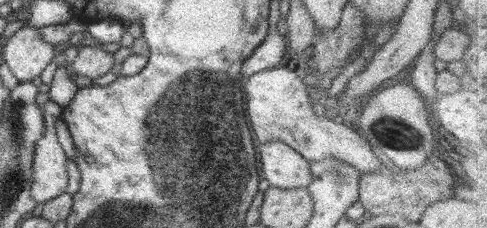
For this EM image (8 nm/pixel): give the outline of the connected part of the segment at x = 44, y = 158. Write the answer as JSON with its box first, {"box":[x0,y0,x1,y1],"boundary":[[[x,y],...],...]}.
{"box":[32,100,68,202],"boundary":[[[49,100],[44,106],[45,132],[37,141],[32,162],[32,192],[36,202],[43,202],[66,193],[68,157],[59,144],[55,124],[61,118],[62,107]]]}

